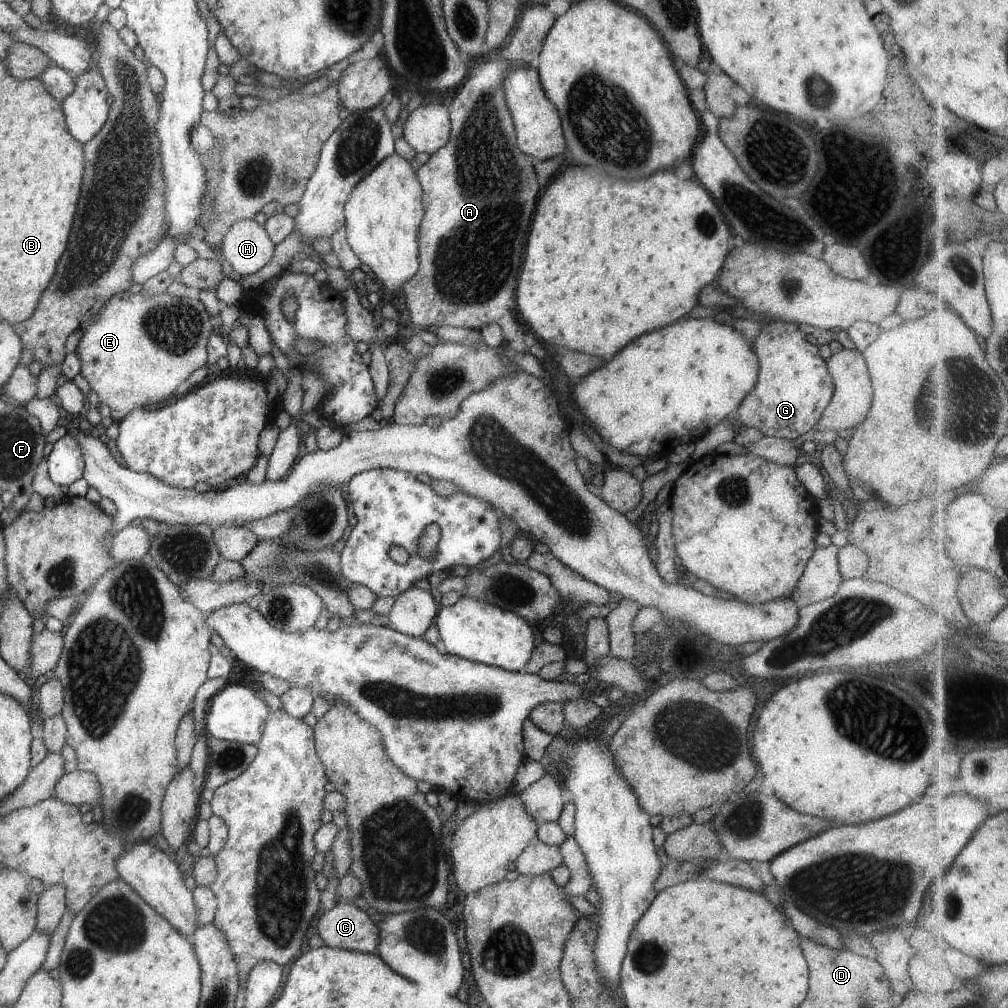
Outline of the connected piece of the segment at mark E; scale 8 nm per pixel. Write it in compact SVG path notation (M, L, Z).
M124 291L111 296L105 304L97 319L81 333L74 354L80 360L81 376L97 394L98 402L110 408L112 420L118 422L131 410L145 409L146 406L167 400L191 372L206 364L207 338L214 320L201 301L171 297L166 293L149 296L142 291L137 294Z

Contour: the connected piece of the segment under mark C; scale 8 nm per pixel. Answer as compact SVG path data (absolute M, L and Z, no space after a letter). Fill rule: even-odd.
M336 902L330 910L324 910L319 916L316 925L317 934L329 947L374 954L377 948L379 925L374 924L369 918L370 915L351 902Z

